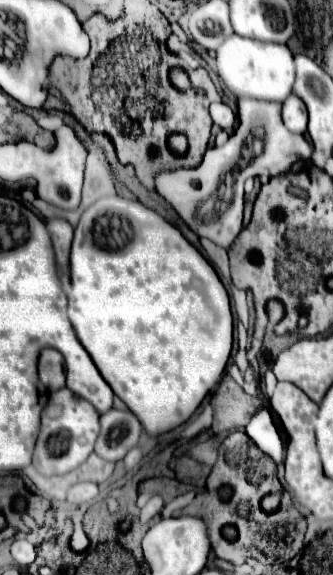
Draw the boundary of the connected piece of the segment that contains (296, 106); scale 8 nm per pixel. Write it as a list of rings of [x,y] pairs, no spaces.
[[[290,94],[286,100],[284,100],[284,108],[282,108],[282,120],[286,124],[286,128],[290,132],[296,132],[296,134],[304,134],[306,132],[306,124],[308,124],[308,112],[306,112],[306,104]]]

